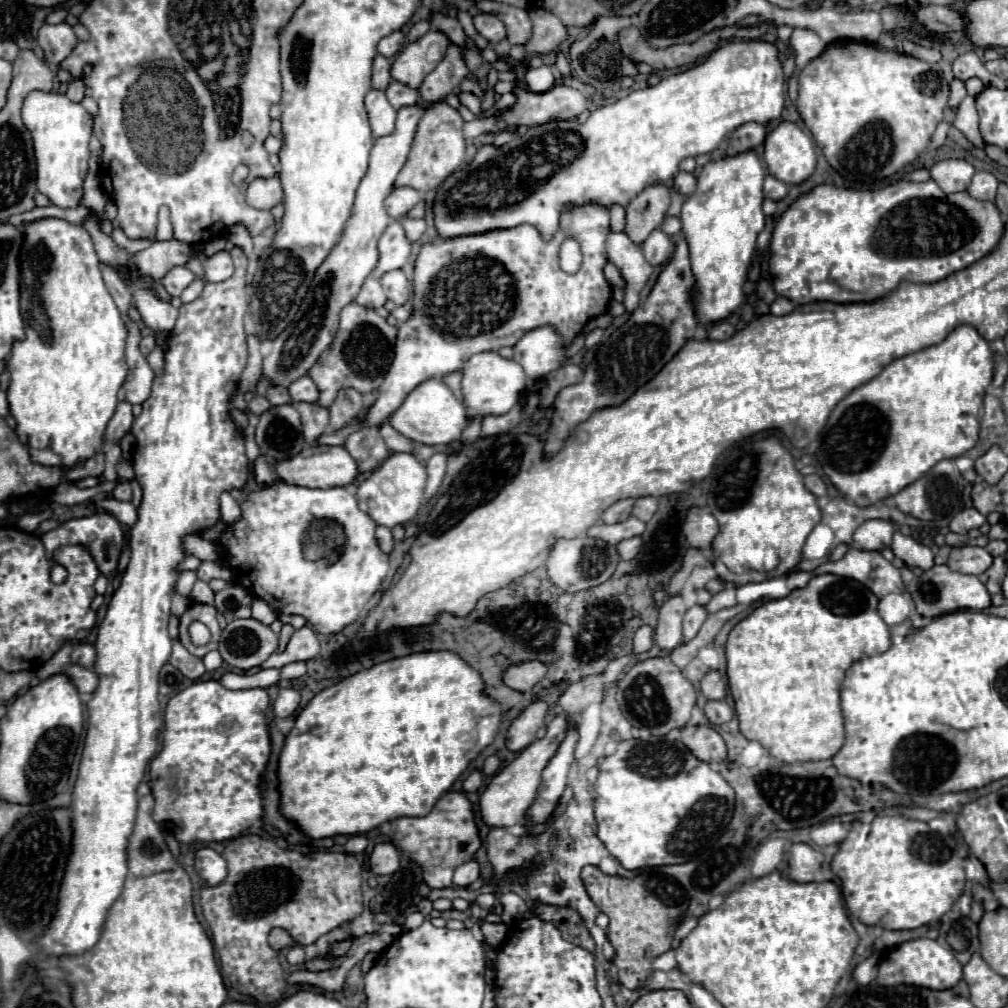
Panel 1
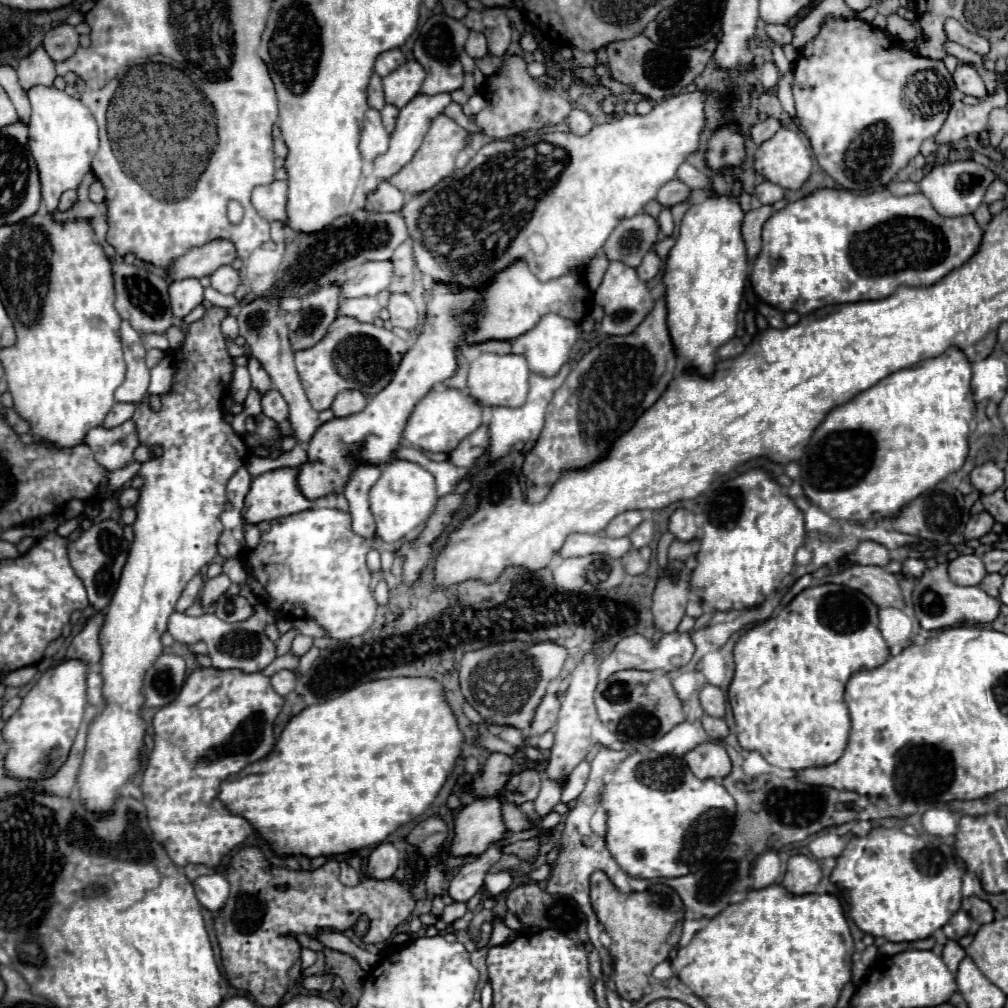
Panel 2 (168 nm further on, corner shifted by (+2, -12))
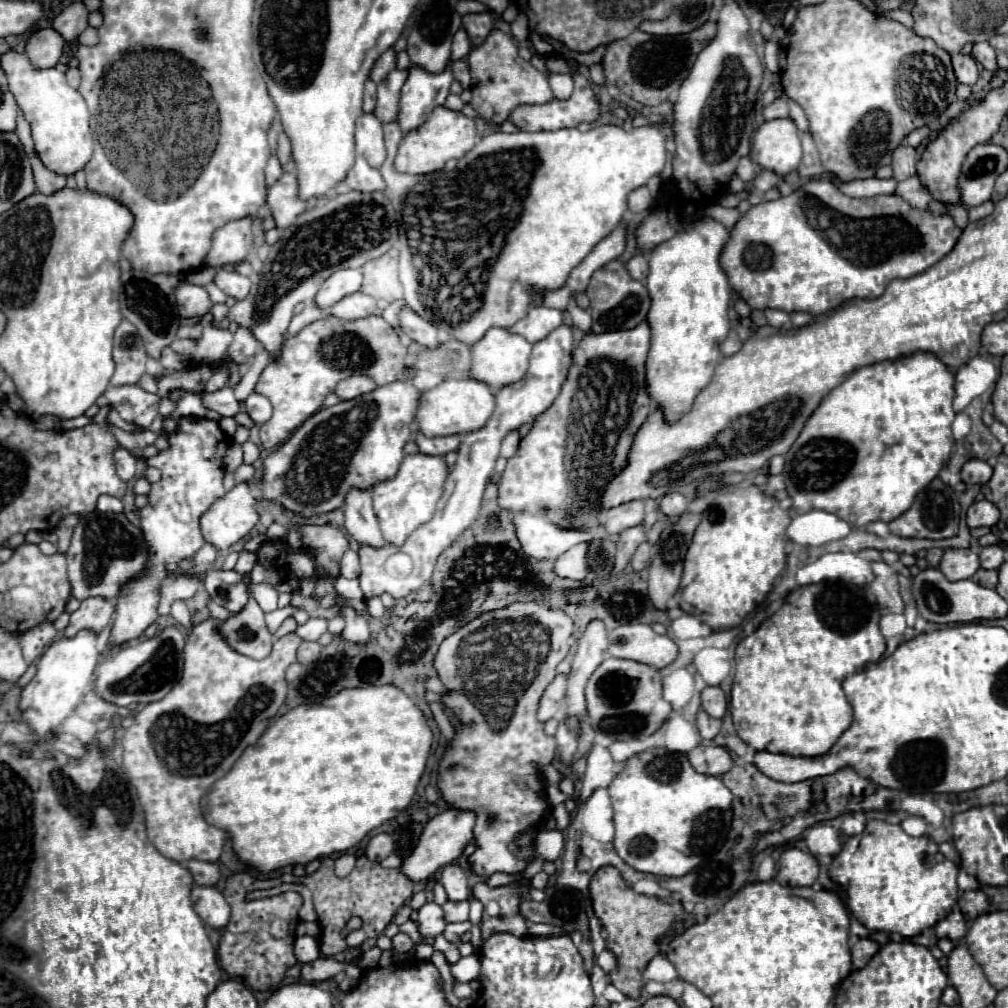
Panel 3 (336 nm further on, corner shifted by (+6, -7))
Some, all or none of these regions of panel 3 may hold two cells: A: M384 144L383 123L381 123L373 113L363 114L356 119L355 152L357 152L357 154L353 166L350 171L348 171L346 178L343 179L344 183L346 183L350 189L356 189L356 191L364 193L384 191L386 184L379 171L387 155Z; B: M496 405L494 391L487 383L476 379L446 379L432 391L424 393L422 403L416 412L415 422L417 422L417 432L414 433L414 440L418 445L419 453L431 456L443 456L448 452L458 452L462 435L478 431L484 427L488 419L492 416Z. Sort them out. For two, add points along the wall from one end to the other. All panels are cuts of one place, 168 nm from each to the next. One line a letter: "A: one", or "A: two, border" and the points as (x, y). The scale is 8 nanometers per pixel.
A: two, border (357, 154), (359, 153), (371, 166), (378, 168)
B: two, border (418, 431), (427, 436), (458, 434), (461, 437)

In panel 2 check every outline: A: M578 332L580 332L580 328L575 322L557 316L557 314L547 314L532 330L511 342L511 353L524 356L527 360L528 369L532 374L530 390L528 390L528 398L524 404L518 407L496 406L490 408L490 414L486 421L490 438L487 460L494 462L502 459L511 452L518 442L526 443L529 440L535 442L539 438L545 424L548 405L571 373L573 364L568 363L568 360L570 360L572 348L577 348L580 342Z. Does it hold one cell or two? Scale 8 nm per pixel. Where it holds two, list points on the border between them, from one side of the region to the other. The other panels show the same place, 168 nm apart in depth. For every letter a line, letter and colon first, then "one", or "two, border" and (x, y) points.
A: two, border (567, 363), (554, 375), (532, 374)

